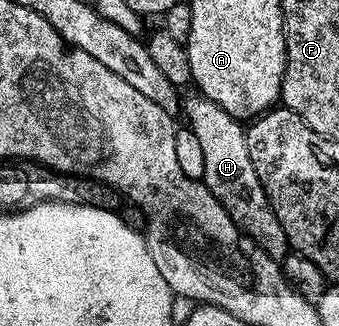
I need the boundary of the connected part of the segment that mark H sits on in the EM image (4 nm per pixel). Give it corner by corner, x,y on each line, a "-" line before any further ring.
194,93
183,101
183,113
187,115
188,126
194,129
197,139
204,150
205,173
202,182
213,193
213,197
227,210
229,217
244,236
250,237
272,257
283,257
288,254
289,244
285,237
285,229
281,229
281,221
277,221
271,202
267,199
267,189
259,179
255,163
249,156
247,133
244,124
232,117
229,112
220,107
217,102
201,93

